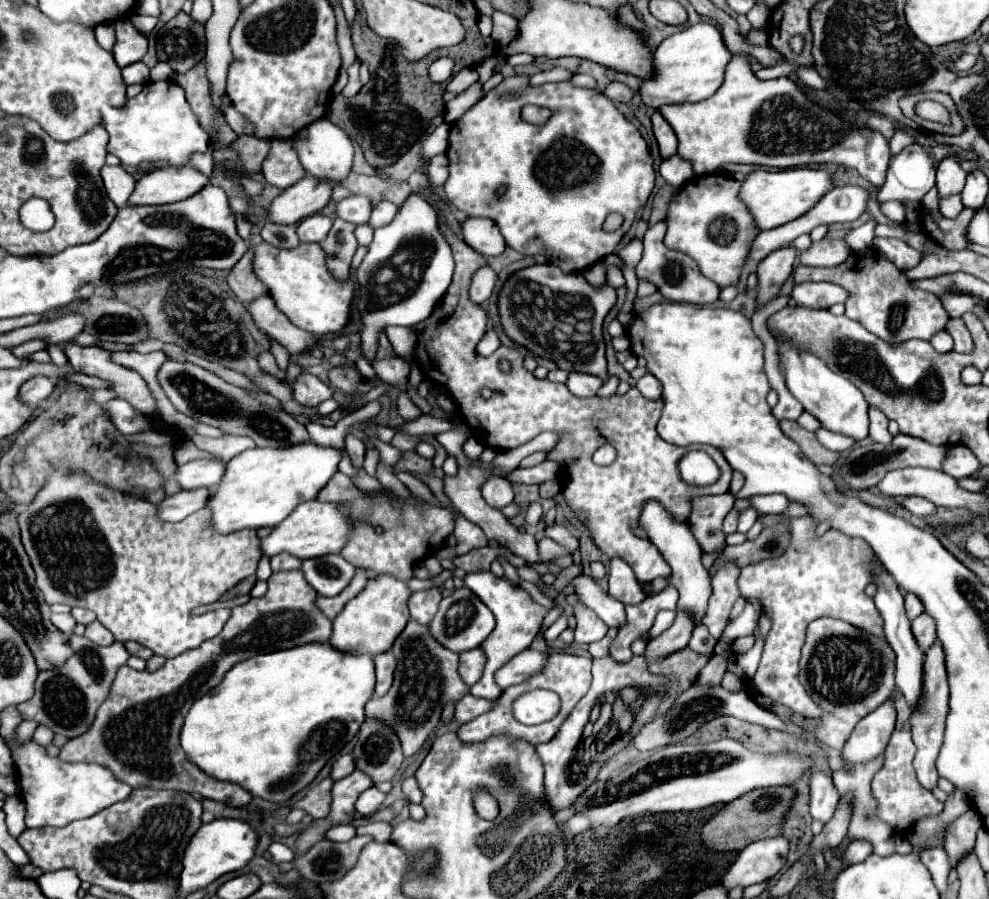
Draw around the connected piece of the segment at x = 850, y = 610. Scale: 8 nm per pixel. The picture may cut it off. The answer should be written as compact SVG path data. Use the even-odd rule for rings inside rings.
M812 517L794 519L790 523L792 541L784 555L744 567L738 577L740 595L756 599L772 619L772 629L764 641L754 683L762 695L806 717L820 715L818 705L810 699L810 695L806 695L806 689L798 681L800 649L810 621L818 617L836 617L886 639L882 631L882 617L874 607L874 599L864 593L866 585L874 579L872 563L876 561L876 555L872 547L864 539L848 537L834 529L828 529L818 537L816 525L818 523L814 523Z

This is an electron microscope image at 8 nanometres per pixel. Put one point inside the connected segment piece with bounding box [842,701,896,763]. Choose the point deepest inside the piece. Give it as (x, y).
(869, 739)

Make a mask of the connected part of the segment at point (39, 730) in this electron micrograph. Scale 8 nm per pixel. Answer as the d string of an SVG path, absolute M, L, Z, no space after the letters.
M38 725L38 727L36 727L36 731L34 731L34 737L32 737L32 739L34 739L38 745L46 747L46 745L50 745L50 743L52 743L52 737L54 737L54 733L52 733L48 727Z

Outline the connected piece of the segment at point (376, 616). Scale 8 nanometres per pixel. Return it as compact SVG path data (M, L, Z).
M376 575L374 579L368 581L366 591L362 591L350 603L346 603L342 613L332 621L334 629L332 629L330 645L334 645L342 653L352 653L352 655L368 653L374 657L378 653L386 653L410 619L406 605L408 597L410 597L410 589L406 587L406 583L390 575Z

